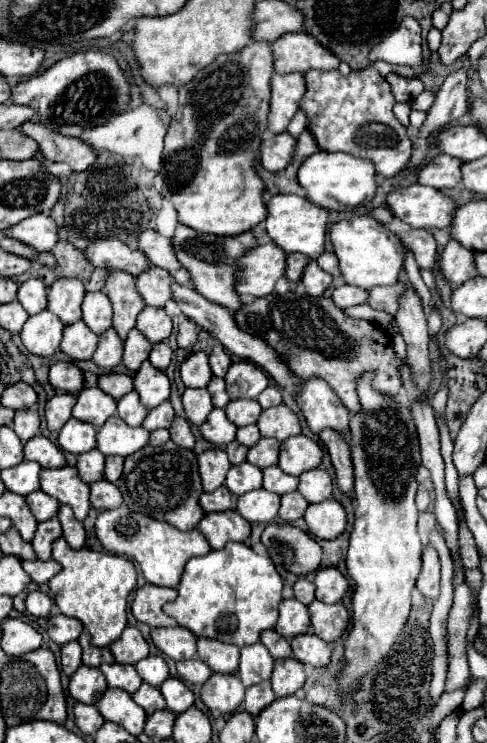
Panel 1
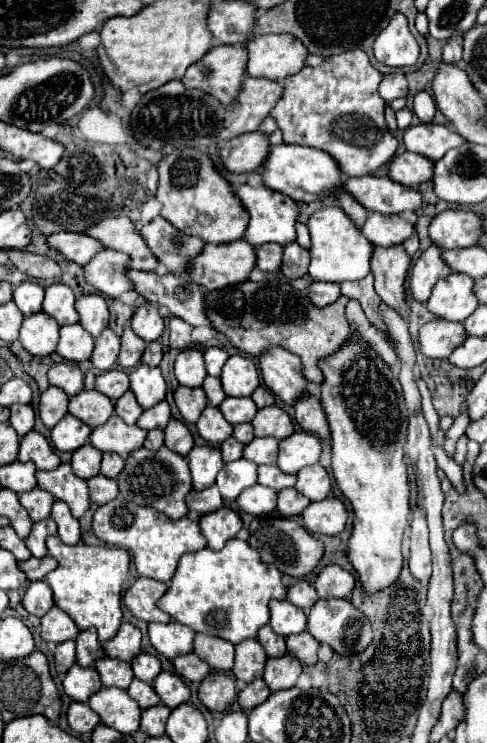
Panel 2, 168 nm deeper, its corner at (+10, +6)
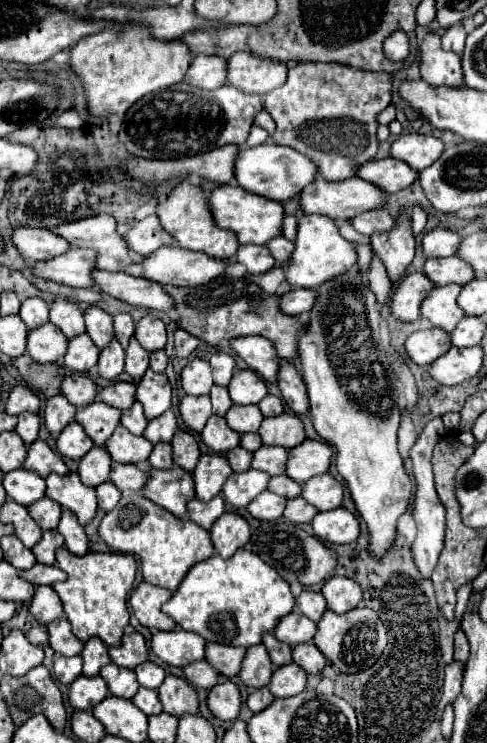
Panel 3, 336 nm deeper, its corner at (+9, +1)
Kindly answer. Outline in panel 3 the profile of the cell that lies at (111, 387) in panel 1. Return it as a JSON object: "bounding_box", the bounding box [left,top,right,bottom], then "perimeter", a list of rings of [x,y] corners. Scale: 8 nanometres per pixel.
{"bounding_box":[99,381,135,409],"perimeter":[[[113,381],[109,387],[105,387],[99,393],[99,399],[111,407],[117,409],[129,409],[135,403],[135,383],[127,383],[127,381]]]}

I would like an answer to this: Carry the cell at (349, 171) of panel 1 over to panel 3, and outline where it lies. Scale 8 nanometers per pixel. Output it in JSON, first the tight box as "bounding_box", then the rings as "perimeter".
{"bounding_box":[235,143,317,203],"perimeter":[[[263,143],[257,147],[239,149],[237,159],[235,159],[235,179],[237,179],[239,187],[243,187],[245,191],[251,191],[255,195],[281,201],[281,203],[299,195],[299,191],[307,183],[315,181],[315,175],[317,175],[317,171],[315,171],[315,165],[311,163],[311,159],[307,159],[305,155],[299,155],[299,151],[295,151],[291,147]]]}

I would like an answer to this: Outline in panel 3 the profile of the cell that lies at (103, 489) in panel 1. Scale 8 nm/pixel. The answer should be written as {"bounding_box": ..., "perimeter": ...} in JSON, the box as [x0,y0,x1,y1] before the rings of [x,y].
{"bounding_box":[97,483,121,511],"perimeter":[[[103,483],[97,487],[97,503],[103,511],[111,511],[121,499],[121,491],[113,483]]]}

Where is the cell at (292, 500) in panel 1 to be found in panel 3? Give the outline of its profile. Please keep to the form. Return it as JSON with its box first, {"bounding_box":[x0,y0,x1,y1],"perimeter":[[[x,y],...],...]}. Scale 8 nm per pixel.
{"bounding_box":[285,497,319,523],"perimeter":[[[295,497],[287,501],[287,509],[285,509],[285,517],[293,523],[311,523],[311,519],[317,515],[319,511],[309,505],[303,497]]]}

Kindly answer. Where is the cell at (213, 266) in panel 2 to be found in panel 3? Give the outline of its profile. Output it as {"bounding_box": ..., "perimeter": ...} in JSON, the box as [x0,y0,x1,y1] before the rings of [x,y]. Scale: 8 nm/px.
{"bounding_box":[141,247,225,287],"perimeter":[[[161,247],[141,261],[143,277],[155,283],[177,287],[199,287],[223,275],[225,261],[211,259],[197,251],[183,251],[181,247]]]}

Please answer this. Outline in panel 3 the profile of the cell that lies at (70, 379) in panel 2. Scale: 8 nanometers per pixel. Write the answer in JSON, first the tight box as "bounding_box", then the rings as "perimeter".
{"bounding_box":[61,375,97,407],"perimeter":[[[71,375],[63,381],[61,385],[63,395],[67,397],[67,401],[75,407],[85,407],[89,403],[95,401],[97,395],[97,385],[85,377],[85,375]]]}

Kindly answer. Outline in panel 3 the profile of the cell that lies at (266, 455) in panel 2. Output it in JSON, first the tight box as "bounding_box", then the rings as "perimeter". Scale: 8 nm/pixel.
{"bounding_box":[251,445,287,475],"perimeter":[[[263,445],[259,451],[253,453],[251,467],[265,471],[269,475],[283,475],[287,467],[287,449]]]}

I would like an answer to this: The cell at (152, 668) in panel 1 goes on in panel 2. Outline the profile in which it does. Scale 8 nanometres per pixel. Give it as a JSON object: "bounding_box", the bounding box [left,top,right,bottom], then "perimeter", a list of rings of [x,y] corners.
{"bounding_box":[132,652,160,682],"perimeter":[[[140,652],[140,654],[132,660],[132,670],[134,670],[134,674],[136,674],[138,680],[152,682],[152,680],[160,674],[160,662],[158,662],[156,656],[146,654],[146,652]]]}

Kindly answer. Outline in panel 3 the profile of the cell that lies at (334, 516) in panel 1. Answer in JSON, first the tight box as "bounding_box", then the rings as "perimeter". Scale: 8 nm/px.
{"bounding_box":[311,507,359,543],"perimeter":[[[345,507],[331,509],[325,513],[319,513],[311,523],[315,535],[327,543],[353,543],[359,537],[359,521],[353,513],[349,513]]]}

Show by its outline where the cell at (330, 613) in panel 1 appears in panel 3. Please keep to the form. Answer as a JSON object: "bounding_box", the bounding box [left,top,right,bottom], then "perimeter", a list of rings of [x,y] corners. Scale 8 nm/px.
{"bounding_box":[313,607,387,673],"perimeter":[[[357,607],[343,615],[327,609],[323,619],[317,623],[317,635],[313,643],[341,673],[359,673],[371,667],[375,659],[379,659],[379,655],[383,653],[383,647],[387,645],[387,629],[373,609]]]}

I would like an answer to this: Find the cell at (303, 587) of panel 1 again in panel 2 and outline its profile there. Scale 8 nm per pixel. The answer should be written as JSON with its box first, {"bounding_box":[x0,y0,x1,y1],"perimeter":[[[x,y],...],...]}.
{"bounding_box":[286,578,318,610],"perimeter":[[[300,578],[300,580],[296,580],[294,584],[288,586],[286,600],[296,604],[296,606],[300,606],[300,608],[304,608],[304,610],[308,610],[318,600],[318,594],[316,594],[314,586],[308,580]]]}

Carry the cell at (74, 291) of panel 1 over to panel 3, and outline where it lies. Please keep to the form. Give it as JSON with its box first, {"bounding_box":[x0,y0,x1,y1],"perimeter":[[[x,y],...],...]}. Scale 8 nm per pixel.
{"bounding_box":[49,299,85,339],"perimeter":[[[55,299],[51,303],[51,315],[49,321],[59,327],[67,339],[73,339],[81,333],[85,333],[85,321],[83,313],[77,303],[67,303],[67,299]]]}

